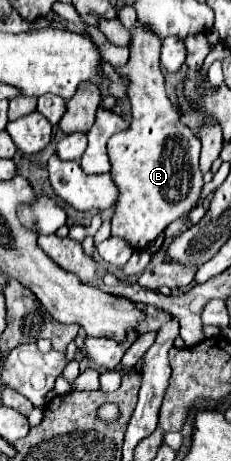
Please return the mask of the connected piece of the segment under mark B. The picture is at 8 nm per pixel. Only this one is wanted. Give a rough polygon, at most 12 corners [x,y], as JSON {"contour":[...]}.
{"contour":[[141,20],[131,126],[107,142],[111,236],[145,250],[199,200],[201,140],[179,122]]}

